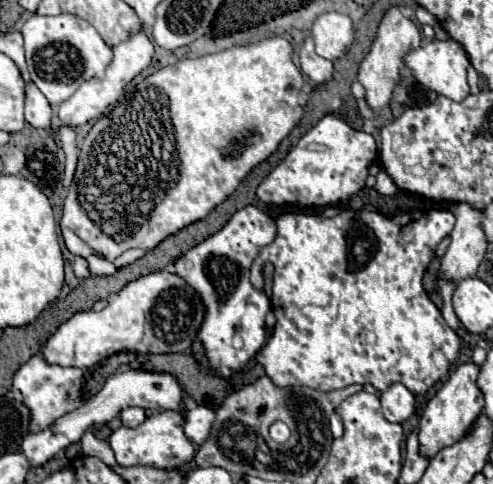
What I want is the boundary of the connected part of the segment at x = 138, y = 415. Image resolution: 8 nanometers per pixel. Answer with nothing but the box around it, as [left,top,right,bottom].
[120,407,146,427]

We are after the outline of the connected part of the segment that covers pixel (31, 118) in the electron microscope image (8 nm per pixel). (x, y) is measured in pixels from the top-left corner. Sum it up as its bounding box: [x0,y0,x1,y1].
[26,83,52,129]

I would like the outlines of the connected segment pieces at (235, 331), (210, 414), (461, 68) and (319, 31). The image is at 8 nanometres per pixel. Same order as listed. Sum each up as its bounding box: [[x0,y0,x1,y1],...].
[[174,205,276,379],[186,405,215,445],[404,39,470,101],[312,13,354,59]]

